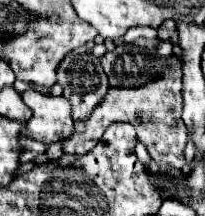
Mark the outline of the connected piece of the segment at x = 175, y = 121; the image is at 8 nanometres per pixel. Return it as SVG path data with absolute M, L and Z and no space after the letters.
M175 56L175 72L167 72L163 80L155 84L145 84L145 88L109 88L107 96L95 106L93 114L87 120L77 120L73 134L59 144L67 154L89 152L103 136L111 122L129 122L137 130L139 142L145 144L153 160L161 170L167 166L181 170L185 166L185 144L187 144L187 126L181 118L183 98L181 98L181 76L179 76L179 56Z

